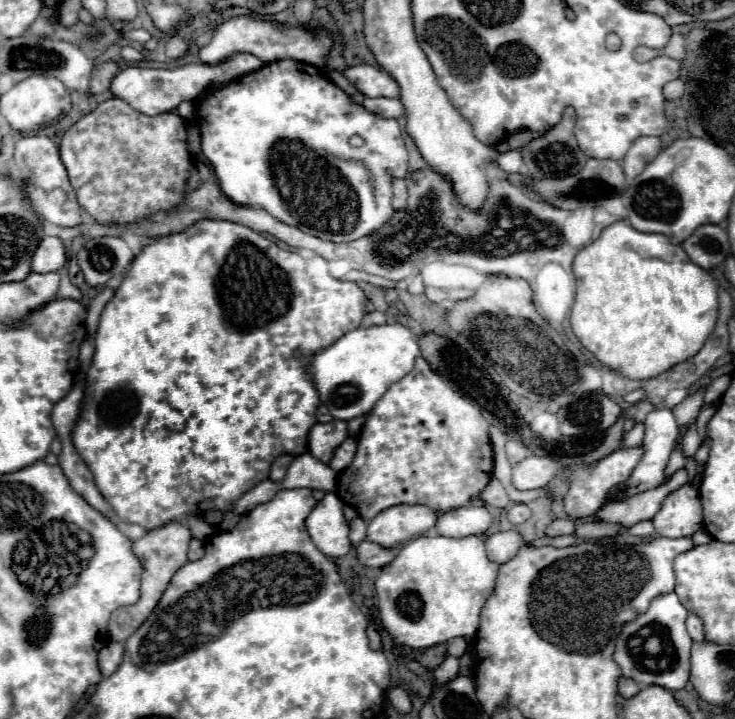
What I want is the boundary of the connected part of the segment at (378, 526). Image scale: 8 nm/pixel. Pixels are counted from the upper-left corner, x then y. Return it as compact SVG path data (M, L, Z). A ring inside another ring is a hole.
M395 505L369 521L365 539L385 549L393 549L413 537L425 535L433 529L435 521L437 513L425 505Z

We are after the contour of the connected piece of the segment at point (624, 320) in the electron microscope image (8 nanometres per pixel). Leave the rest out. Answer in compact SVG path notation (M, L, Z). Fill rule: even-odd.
M615 221L609 227L605 227L599 235L599 239L595 239L593 243L589 243L587 247L583 247L575 261L573 261L573 273L577 279L577 297L575 297L575 305L571 309L571 329L575 333L575 337L581 341L581 345L591 351L603 365L619 371L621 375L629 377L629 379L651 379L657 377L665 371L669 371L673 365L693 357L705 343L705 339L713 333L715 329L715 321L717 321L717 281L711 277L709 271L701 269L699 265L693 265L693 261L689 261L687 253L683 251L681 245L673 245L669 241L669 237L661 237L657 233L641 233L637 229L633 229L629 225L629 221Z

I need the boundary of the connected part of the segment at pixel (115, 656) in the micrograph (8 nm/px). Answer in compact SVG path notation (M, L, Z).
M107 643L101 651L99 651L99 671L103 677L109 677L111 673L115 673L115 669L121 665L125 657L125 649L123 643Z

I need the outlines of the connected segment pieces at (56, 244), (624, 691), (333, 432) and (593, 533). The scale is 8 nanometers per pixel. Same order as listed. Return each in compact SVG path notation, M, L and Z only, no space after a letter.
M45 237L33 255L31 267L35 273L51 273L59 271L65 265L65 259L63 241L59 237Z
M621 677L621 679L619 679L619 693L621 693L625 699L635 697L639 691L641 691L641 685L639 685L637 681L627 679L627 677Z
M331 421L331 423L317 423L309 431L309 453L329 463L333 451L347 439L347 423L345 421Z
M585 523L577 529L577 535L579 537L593 537L593 539L599 539L599 537L611 537L611 535L617 535L621 533L621 527L619 525L607 525L607 523Z

